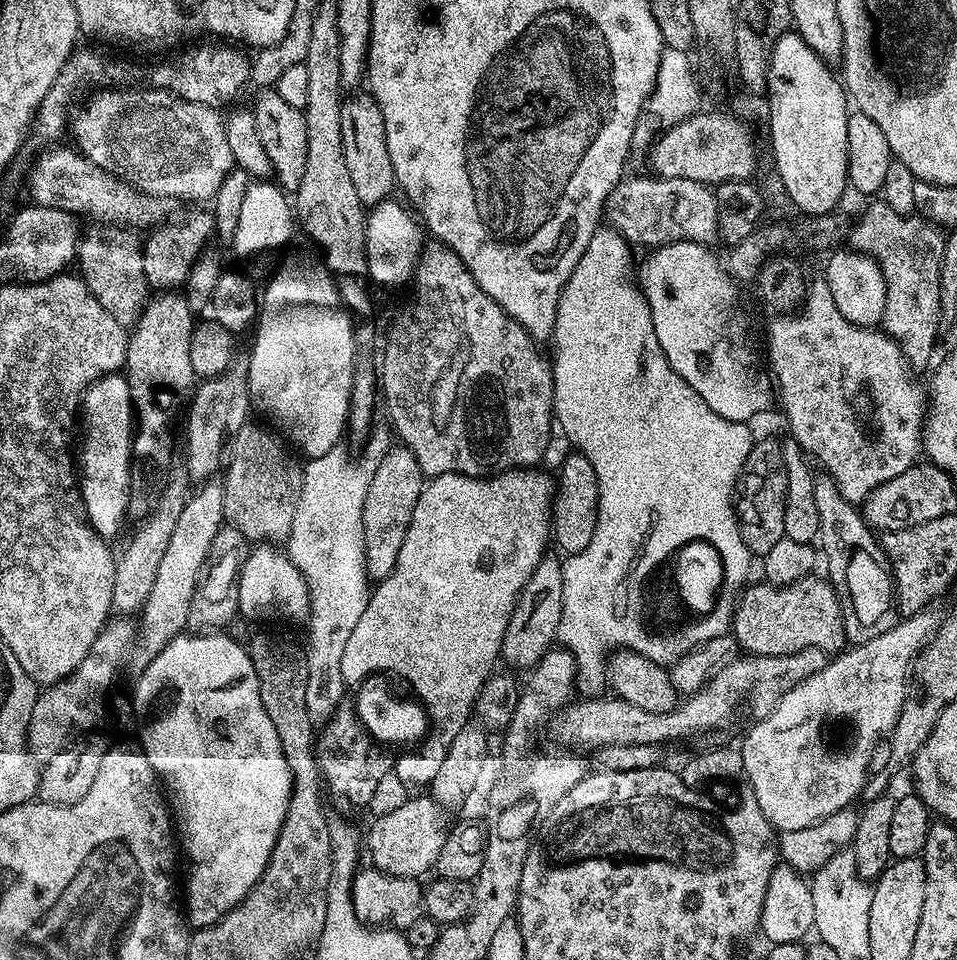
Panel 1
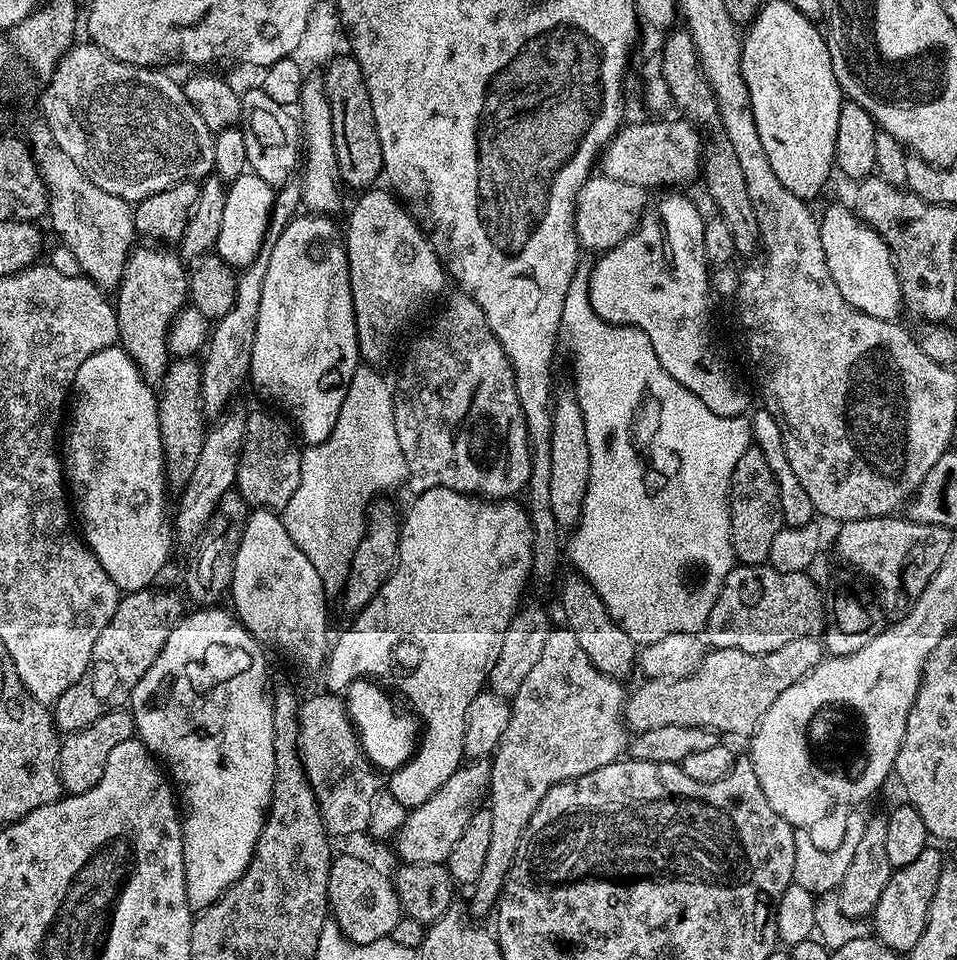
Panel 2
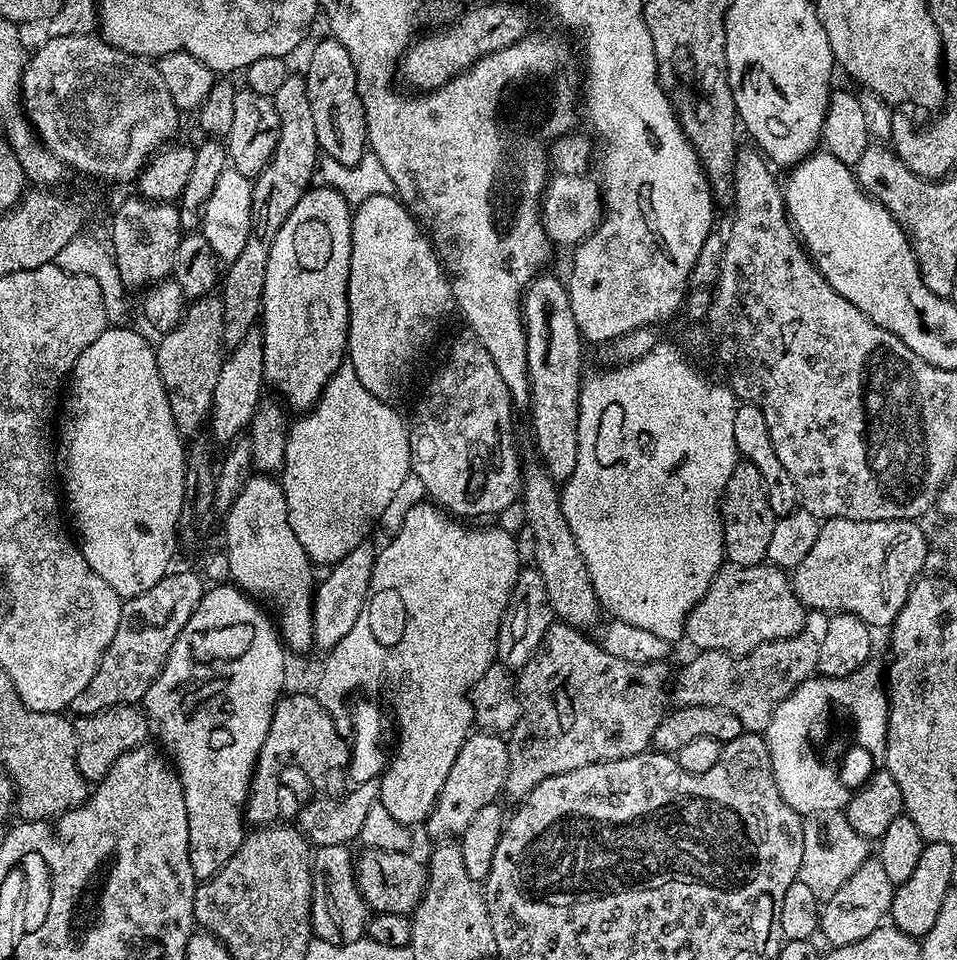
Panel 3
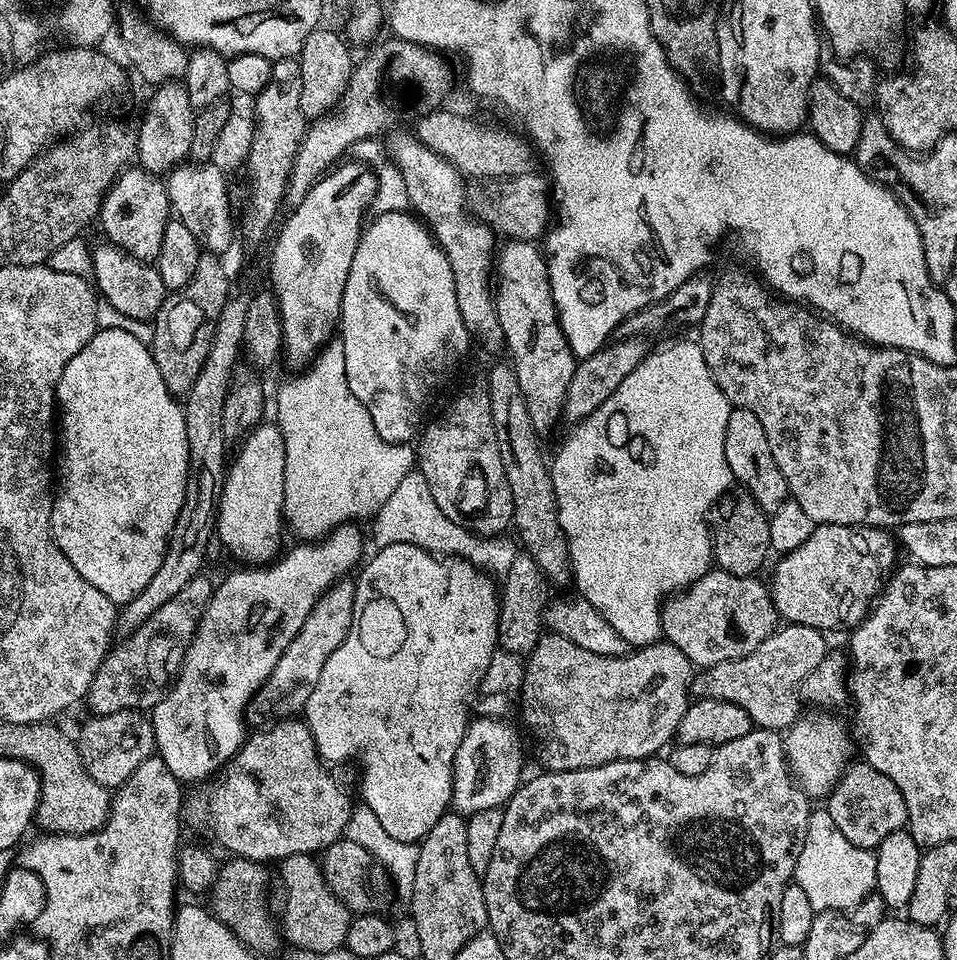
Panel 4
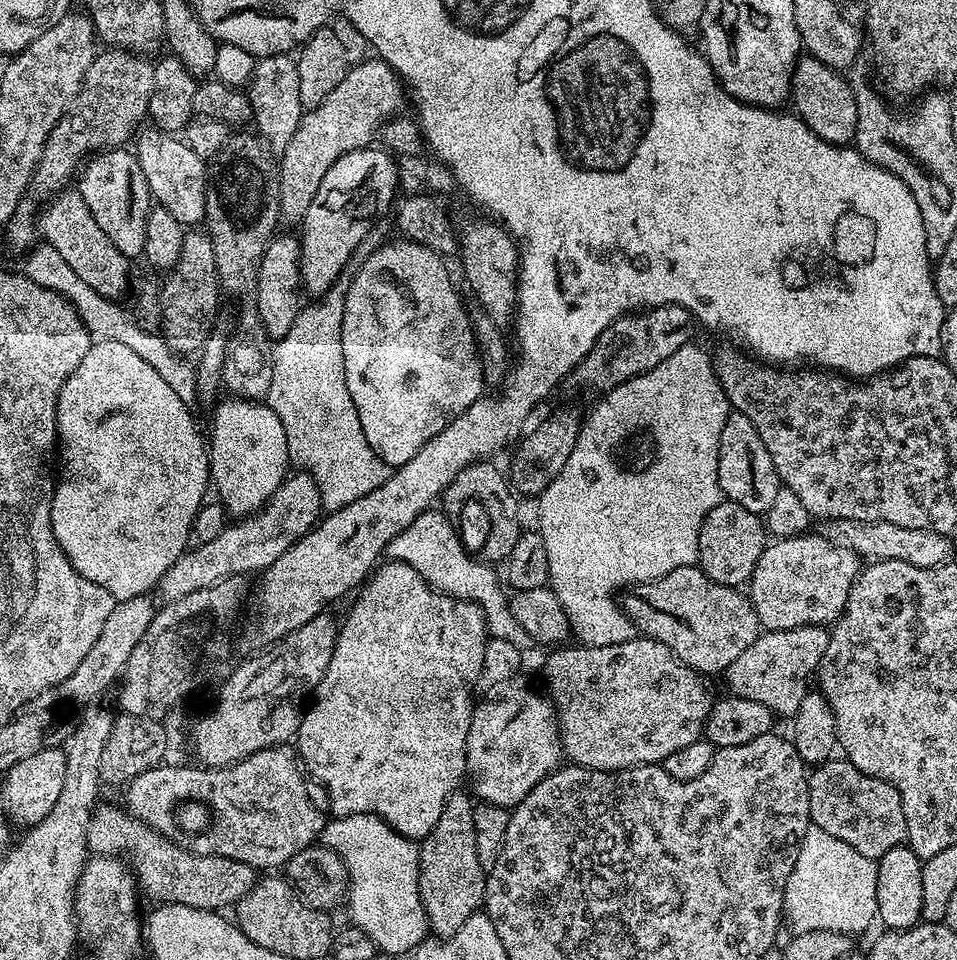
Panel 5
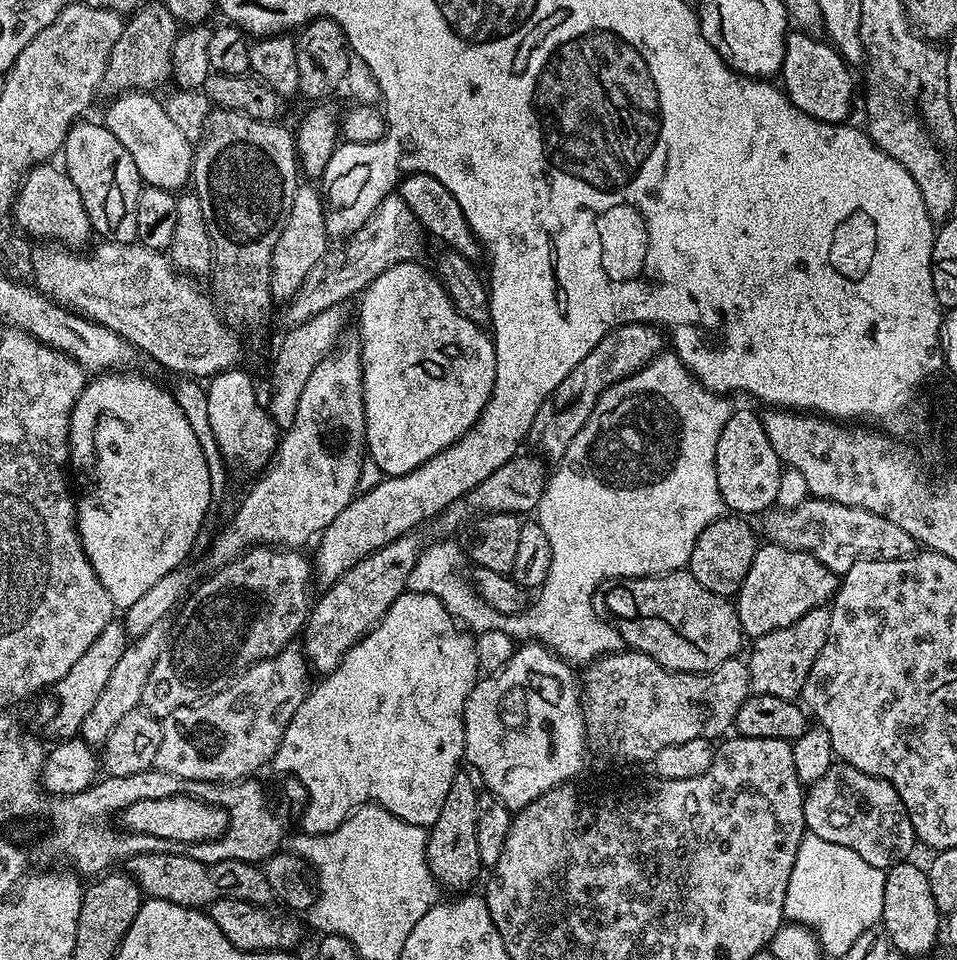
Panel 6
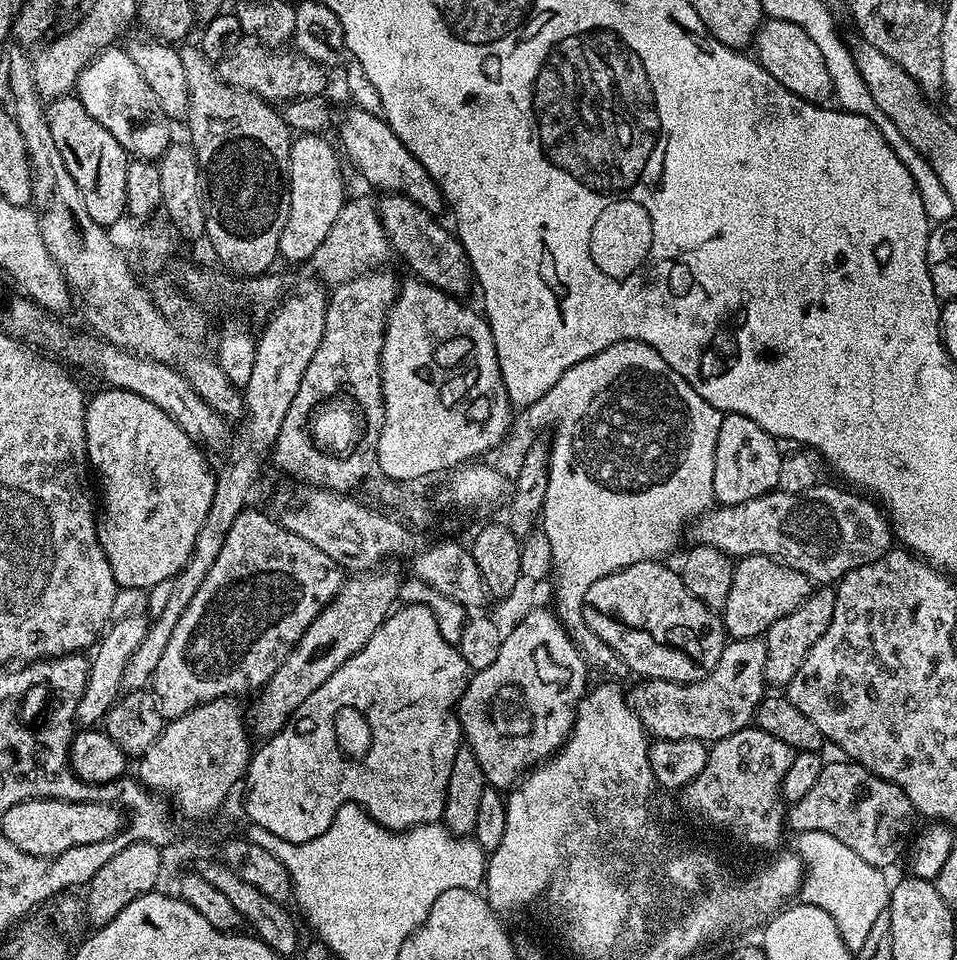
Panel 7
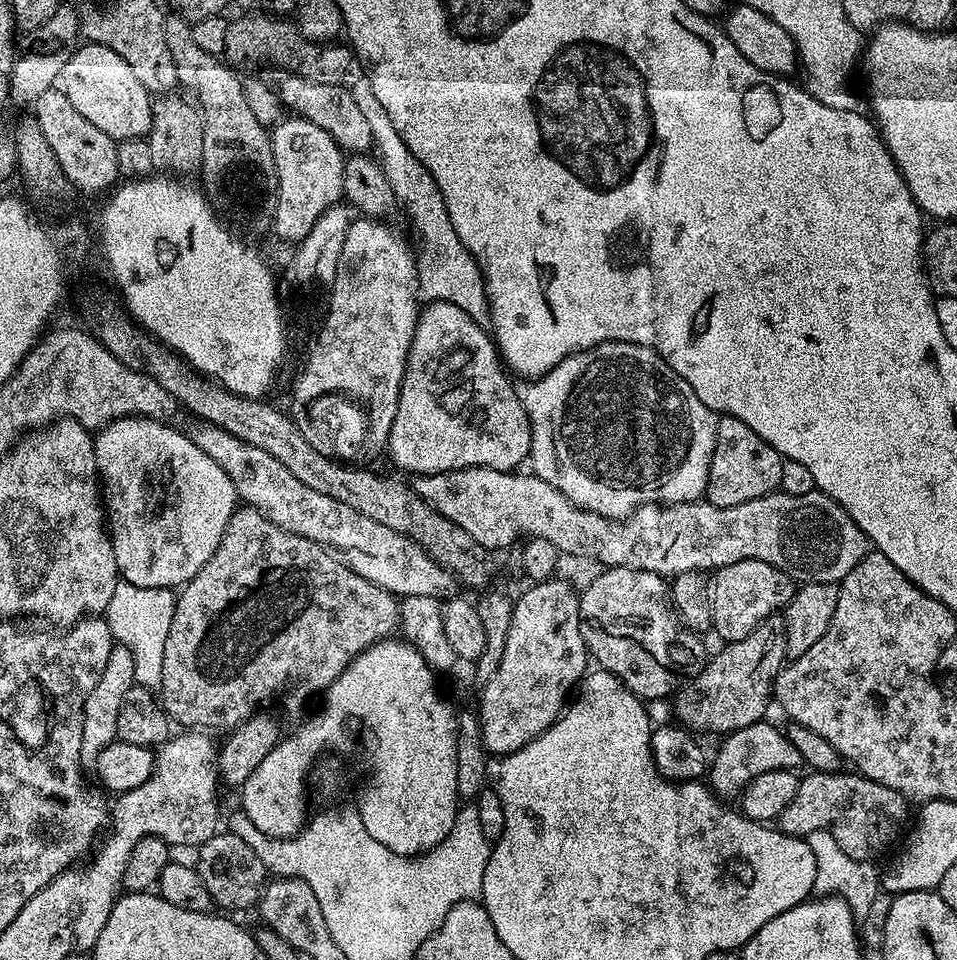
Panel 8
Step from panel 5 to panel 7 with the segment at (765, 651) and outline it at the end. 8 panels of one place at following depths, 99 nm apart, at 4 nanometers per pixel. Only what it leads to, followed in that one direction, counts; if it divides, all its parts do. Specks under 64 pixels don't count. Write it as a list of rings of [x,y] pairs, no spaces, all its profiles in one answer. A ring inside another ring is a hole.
[[[832,586],[817,587],[786,618],[778,618],[774,626],[770,626],[766,635],[763,637],[766,646],[766,666],[764,667],[764,678],[773,689],[787,689],[788,684],[798,674],[798,666],[806,662],[806,654],[810,654],[810,646],[826,634],[826,626],[830,626],[830,618],[834,618],[834,602],[836,601],[836,590]]]

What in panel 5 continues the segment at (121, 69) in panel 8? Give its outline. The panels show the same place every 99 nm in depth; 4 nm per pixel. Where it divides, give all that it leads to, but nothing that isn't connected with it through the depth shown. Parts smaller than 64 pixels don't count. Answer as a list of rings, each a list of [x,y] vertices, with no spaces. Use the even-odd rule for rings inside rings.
[[[155,126],[145,127],[143,131],[135,137],[134,151],[142,166],[142,174],[146,174],[146,182],[152,192],[153,201],[170,214],[174,214],[179,224],[199,225],[196,223],[199,220],[201,223],[205,219],[205,161],[201,160],[198,154],[194,154],[194,150],[190,150],[179,135],[169,134]]]

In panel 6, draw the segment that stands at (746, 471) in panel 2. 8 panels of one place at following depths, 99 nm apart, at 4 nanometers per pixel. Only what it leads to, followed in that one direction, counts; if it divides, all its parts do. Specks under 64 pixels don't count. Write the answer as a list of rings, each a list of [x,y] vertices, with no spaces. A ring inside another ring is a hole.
[[[725,514],[719,520],[710,522],[702,534],[698,534],[698,542],[694,542],[694,550],[686,565],[698,583],[706,590],[719,596],[735,597],[746,578],[746,570],[750,570],[750,562],[754,562],[754,554],[758,547],[758,539],[752,533],[747,519],[736,514]]]

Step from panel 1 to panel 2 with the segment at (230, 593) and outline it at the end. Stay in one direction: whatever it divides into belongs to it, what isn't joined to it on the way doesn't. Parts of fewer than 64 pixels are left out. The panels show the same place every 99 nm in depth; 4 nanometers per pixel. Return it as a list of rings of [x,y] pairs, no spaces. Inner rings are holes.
[[[233,490],[222,494],[214,514],[208,520],[204,532],[198,541],[200,553],[196,556],[196,565],[192,568],[192,577],[188,580],[188,596],[196,606],[216,606],[229,595],[234,574],[234,558],[242,542],[244,522],[248,518],[250,505]]]

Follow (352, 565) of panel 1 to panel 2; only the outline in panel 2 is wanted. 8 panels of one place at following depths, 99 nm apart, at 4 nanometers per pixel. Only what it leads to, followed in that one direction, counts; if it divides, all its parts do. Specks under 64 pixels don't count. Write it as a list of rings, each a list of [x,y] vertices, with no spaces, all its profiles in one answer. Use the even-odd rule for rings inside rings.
[[[356,367],[334,430],[321,444],[307,445],[301,451],[298,490],[282,510],[290,538],[310,558],[328,594],[339,593],[344,587],[374,498],[403,485],[408,475],[402,446],[398,446],[398,430],[394,430],[393,385],[372,368]]]

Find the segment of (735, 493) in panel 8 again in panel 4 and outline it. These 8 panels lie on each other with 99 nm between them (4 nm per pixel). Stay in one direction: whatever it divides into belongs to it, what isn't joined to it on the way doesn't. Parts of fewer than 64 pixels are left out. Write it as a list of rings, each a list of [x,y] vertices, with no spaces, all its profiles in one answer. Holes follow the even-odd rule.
[[[733,407],[730,418],[726,418],[726,466],[730,466],[733,481],[752,495],[763,512],[774,513],[778,506],[790,499],[786,478],[782,478],[782,470],[778,470],[778,462],[774,462],[774,454],[770,454],[766,430],[762,430],[758,417],[745,408]]]

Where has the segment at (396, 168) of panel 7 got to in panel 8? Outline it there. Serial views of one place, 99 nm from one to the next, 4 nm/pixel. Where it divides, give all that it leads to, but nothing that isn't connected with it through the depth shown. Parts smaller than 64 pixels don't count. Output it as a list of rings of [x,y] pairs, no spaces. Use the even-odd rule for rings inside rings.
[[[277,75],[274,89],[280,96],[281,105],[288,106],[301,119],[314,122],[326,130],[339,147],[347,153],[365,153],[373,145],[372,131],[368,118],[363,117],[351,89],[344,84],[310,82],[304,76]]]

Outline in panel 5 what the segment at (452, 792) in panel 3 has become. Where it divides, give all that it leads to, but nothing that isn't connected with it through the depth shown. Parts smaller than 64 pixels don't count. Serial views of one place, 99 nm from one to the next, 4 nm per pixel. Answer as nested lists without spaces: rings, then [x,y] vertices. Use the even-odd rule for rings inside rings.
[[[516,688],[497,700],[477,703],[472,709],[466,754],[467,771],[471,776],[473,772],[471,791],[485,804],[515,808],[562,760],[560,730],[551,699],[544,694],[535,696],[528,688]]]

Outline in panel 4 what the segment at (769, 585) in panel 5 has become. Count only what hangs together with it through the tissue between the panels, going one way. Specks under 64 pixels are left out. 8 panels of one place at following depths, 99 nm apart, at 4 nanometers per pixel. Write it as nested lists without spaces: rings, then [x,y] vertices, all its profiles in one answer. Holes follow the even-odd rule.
[[[818,524],[810,534],[810,538],[806,538],[806,542],[802,542],[802,546],[798,546],[796,550],[783,553],[777,559],[780,561],[777,562],[776,569],[772,572],[772,580],[770,579],[770,591],[772,593],[772,601],[776,607],[777,617],[781,621],[790,624],[801,624],[802,626],[818,628],[825,634],[831,634],[835,628],[845,628],[845,630],[855,628],[868,615],[870,605],[880,595],[888,577],[892,575],[897,567],[896,552],[898,553],[898,544],[891,531],[882,528],[866,528],[863,524]]]

